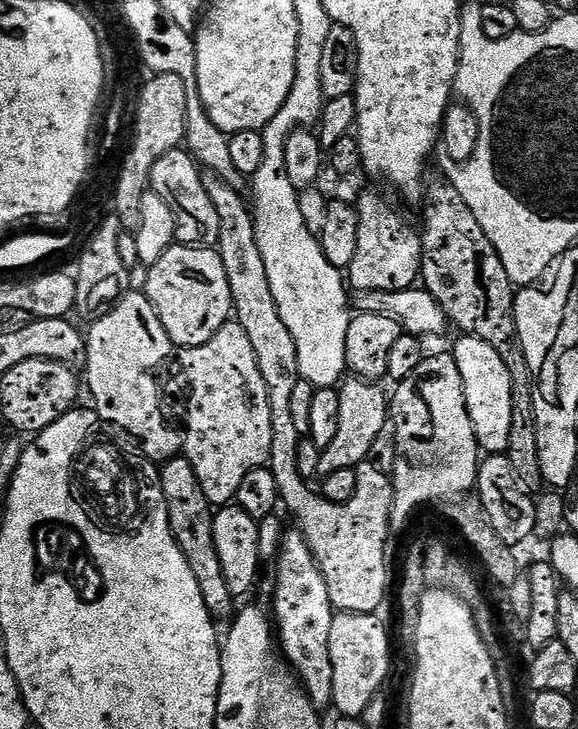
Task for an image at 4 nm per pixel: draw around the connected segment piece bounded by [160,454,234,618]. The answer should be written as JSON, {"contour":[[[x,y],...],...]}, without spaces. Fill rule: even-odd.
{"contour":[[[177,454],[171,460],[163,461],[160,468],[160,488],[164,491],[170,530],[190,566],[194,570],[194,578],[198,578],[198,590],[202,590],[202,598],[206,602],[213,617],[231,617],[234,612],[232,603],[234,597],[230,586],[226,584],[226,574],[222,570],[222,562],[218,558],[218,550],[214,546],[214,506],[202,494],[202,486],[198,482],[198,474],[194,474],[194,466],[182,454]]]}

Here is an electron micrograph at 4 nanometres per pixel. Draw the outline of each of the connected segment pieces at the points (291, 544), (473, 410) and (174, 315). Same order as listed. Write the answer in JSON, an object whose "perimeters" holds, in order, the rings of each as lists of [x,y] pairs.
{"perimeters":[[[[293,530],[285,535],[274,567],[276,593],[272,596],[270,612],[274,617],[278,647],[285,660],[292,665],[313,706],[318,710],[327,709],[334,694],[334,666],[330,662],[330,626],[334,609],[330,602],[330,590],[326,590],[326,578],[322,578],[303,532]]],[[[477,336],[459,337],[450,354],[458,362],[458,374],[462,374],[462,386],[466,398],[466,410],[474,426],[476,443],[481,453],[504,454],[510,446],[510,424],[514,418],[514,398],[512,397],[512,379],[506,362],[502,362],[498,350]]],[[[173,244],[166,250],[166,254],[162,254],[162,258],[158,258],[158,262],[149,267],[149,282],[143,293],[154,306],[173,345],[180,350],[210,342],[210,338],[214,338],[214,334],[218,334],[218,330],[229,323],[234,312],[226,266],[222,266],[222,258],[216,248],[191,248],[185,244]]]]}

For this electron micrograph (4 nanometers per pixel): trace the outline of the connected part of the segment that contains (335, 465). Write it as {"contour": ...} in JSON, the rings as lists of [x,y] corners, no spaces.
{"contour":[[[348,378],[339,385],[340,401],[338,402],[338,434],[334,442],[326,446],[320,453],[320,476],[334,474],[334,470],[356,468],[365,463],[370,454],[370,446],[374,446],[374,438],[382,434],[382,430],[390,423],[390,400],[380,389],[379,383]]]}

